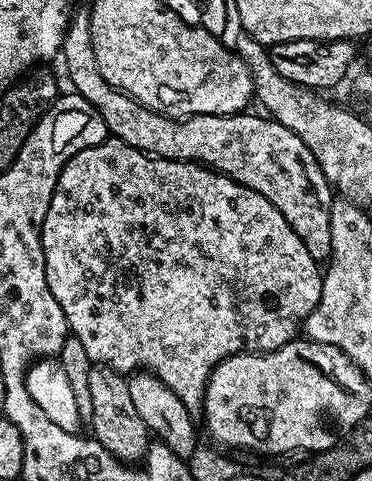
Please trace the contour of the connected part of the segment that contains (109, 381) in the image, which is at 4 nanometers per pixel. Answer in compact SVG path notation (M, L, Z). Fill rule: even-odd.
M93 364L88 373L91 390L92 419L88 422L91 434L112 456L126 464L135 464L146 456L150 432L129 396L126 377L107 365Z

